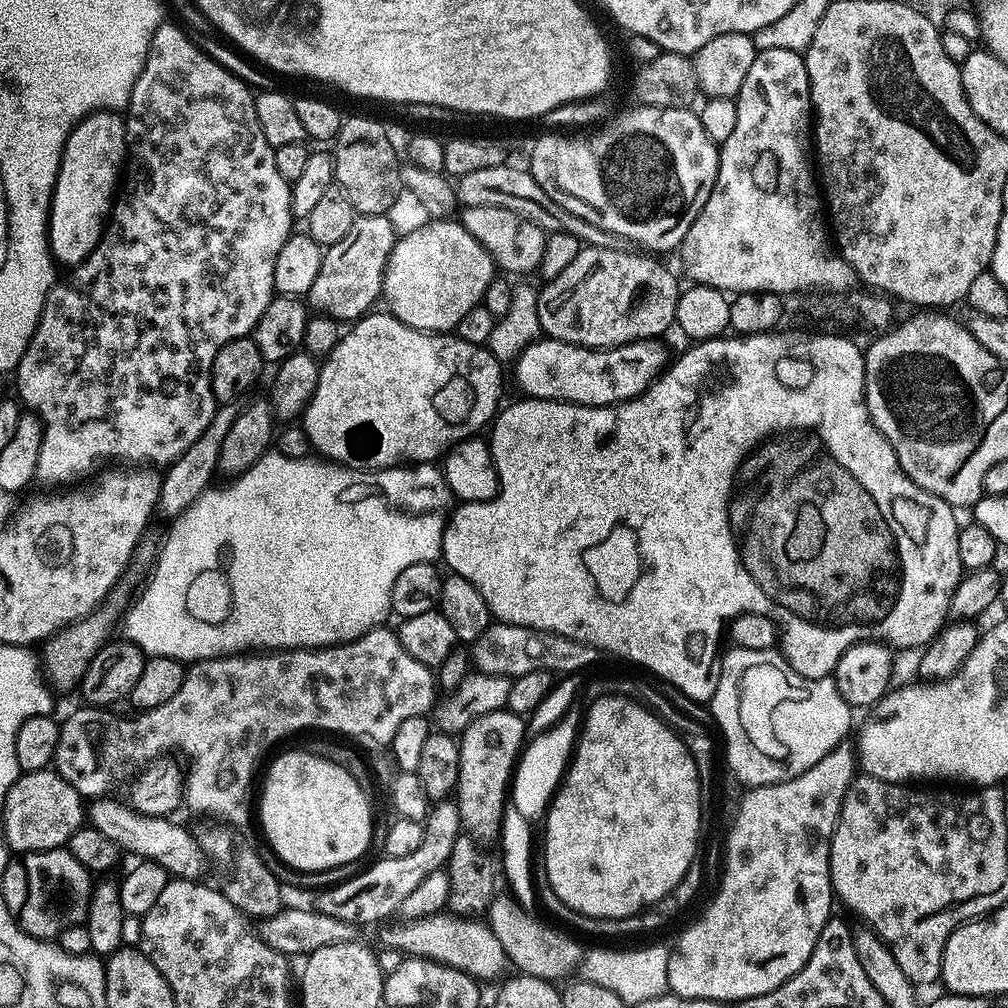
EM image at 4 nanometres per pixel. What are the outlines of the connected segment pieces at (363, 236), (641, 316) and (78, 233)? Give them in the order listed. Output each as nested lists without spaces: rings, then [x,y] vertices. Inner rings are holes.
[[[357,215],[350,230],[342,242],[330,245],[320,257],[318,278],[310,286],[306,304],[314,311],[321,312],[321,317],[331,318],[336,322],[355,322],[373,307],[375,300],[382,296],[384,281],[384,263],[396,244],[398,234],[392,229],[387,215]],[[369,307],[369,308],[368,308]]]
[[[581,247],[574,260],[556,277],[549,279],[544,289],[539,289],[536,310],[541,333],[580,348],[597,350],[663,337],[663,332],[676,323],[676,303],[681,289],[676,288],[675,278],[656,261],[659,259],[644,256],[631,256],[616,248]]]
[[[112,110],[93,112],[76,125],[64,144],[48,214],[48,247],[57,265],[82,263],[104,233],[126,160],[124,120],[116,116]]]

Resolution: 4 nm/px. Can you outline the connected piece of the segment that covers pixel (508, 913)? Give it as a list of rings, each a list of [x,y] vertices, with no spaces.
[[[493,895],[486,904],[488,905],[486,924],[494,938],[502,944],[505,957],[510,961],[511,966],[513,964],[523,975],[537,976],[549,982],[559,981],[559,976],[579,963],[582,947],[580,948],[579,942],[575,940],[577,937],[567,931],[555,932],[550,925],[535,920],[535,915],[520,907],[511,895],[505,895]]]

